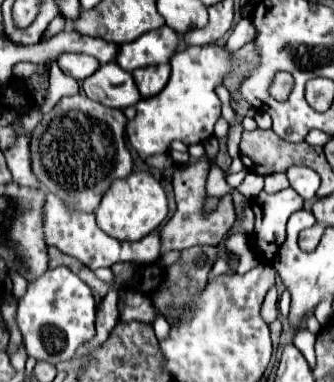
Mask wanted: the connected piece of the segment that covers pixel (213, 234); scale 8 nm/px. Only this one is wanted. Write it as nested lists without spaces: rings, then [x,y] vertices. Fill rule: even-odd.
[[[197,160],[197,162],[187,164],[187,166],[183,166],[183,168],[179,168],[175,172],[175,176],[173,176],[173,190],[175,190],[177,210],[175,210],[171,220],[161,230],[161,254],[169,252],[169,250],[183,250],[183,248],[197,246],[197,244],[217,246],[217,244],[221,244],[227,238],[229,228],[235,222],[231,194],[223,196],[219,206],[217,206],[217,210],[213,210],[209,216],[203,216],[203,212],[201,212],[203,202],[207,198],[207,194],[205,194],[207,172],[209,172],[209,160]]]

